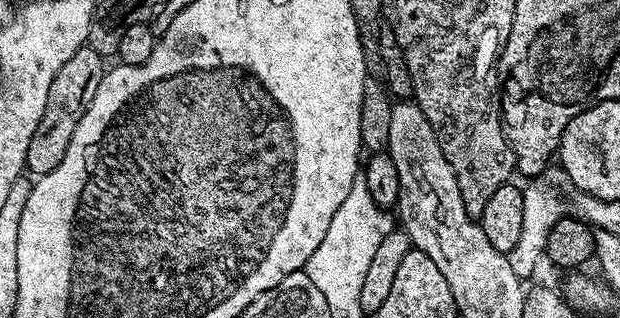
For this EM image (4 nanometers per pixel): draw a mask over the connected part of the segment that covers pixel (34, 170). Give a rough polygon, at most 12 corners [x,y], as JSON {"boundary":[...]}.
{"boundary":[[87,44],[58,68],[24,161],[62,164],[106,59]]}

